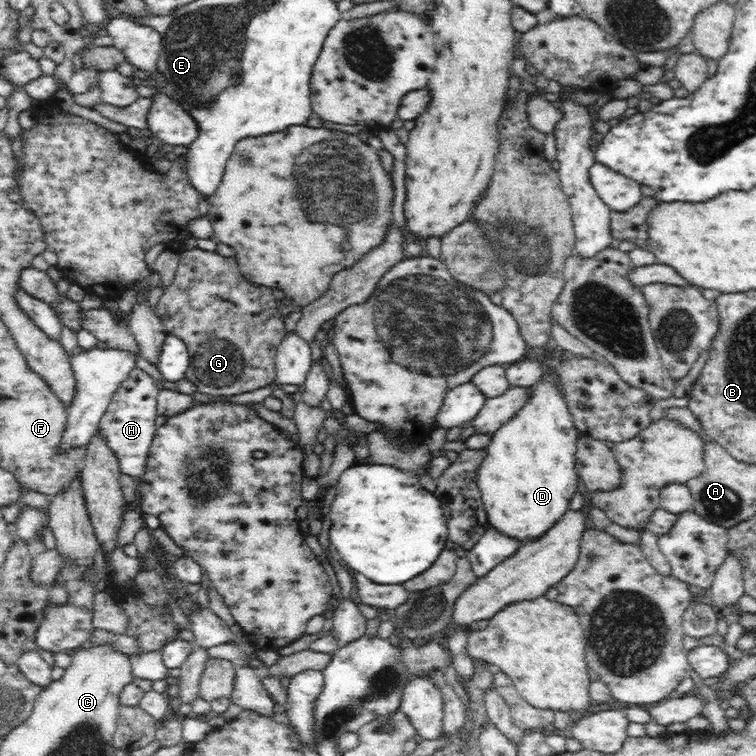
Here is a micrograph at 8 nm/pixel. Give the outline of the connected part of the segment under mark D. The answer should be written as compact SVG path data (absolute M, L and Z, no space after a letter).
M546 382L530 386L526 406L510 422L493 432L491 443L485 448L486 456L477 470L477 485L481 492L486 527L506 538L526 544L542 538L570 508L570 499L578 490L579 474L576 468L576 427L572 415L566 410L566 402L560 400L560 388Z

